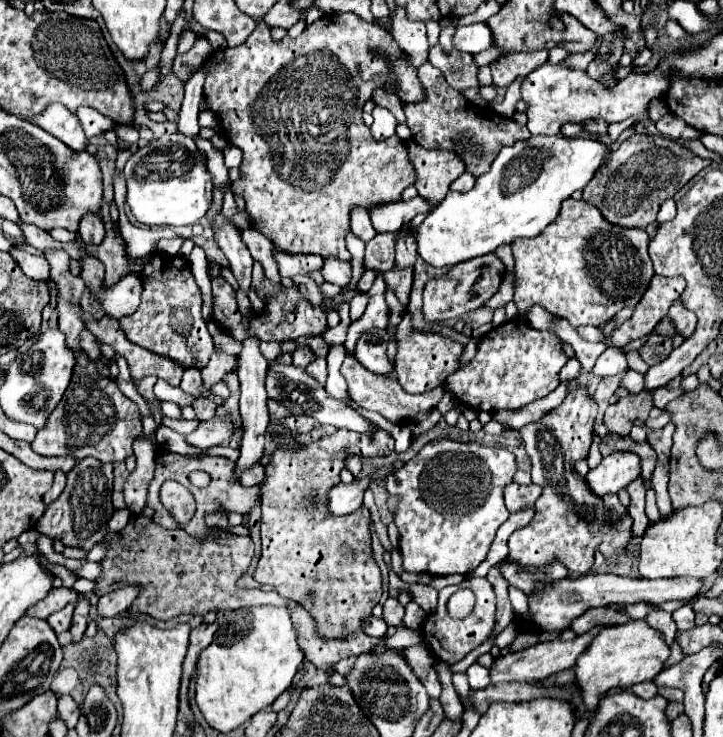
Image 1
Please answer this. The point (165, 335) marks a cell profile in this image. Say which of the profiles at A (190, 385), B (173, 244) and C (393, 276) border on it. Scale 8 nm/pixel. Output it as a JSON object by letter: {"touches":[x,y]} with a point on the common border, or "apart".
{"A":{"touches":[192,367]},"B":{"touches":[166,255]},"C":"apart"}

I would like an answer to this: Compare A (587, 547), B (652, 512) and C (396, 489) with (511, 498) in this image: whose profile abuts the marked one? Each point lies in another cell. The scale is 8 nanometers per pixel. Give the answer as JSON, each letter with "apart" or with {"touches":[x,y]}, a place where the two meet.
{"A":{"touches":[540,493]},"B":"apart","C":{"touches":[503,498]}}

